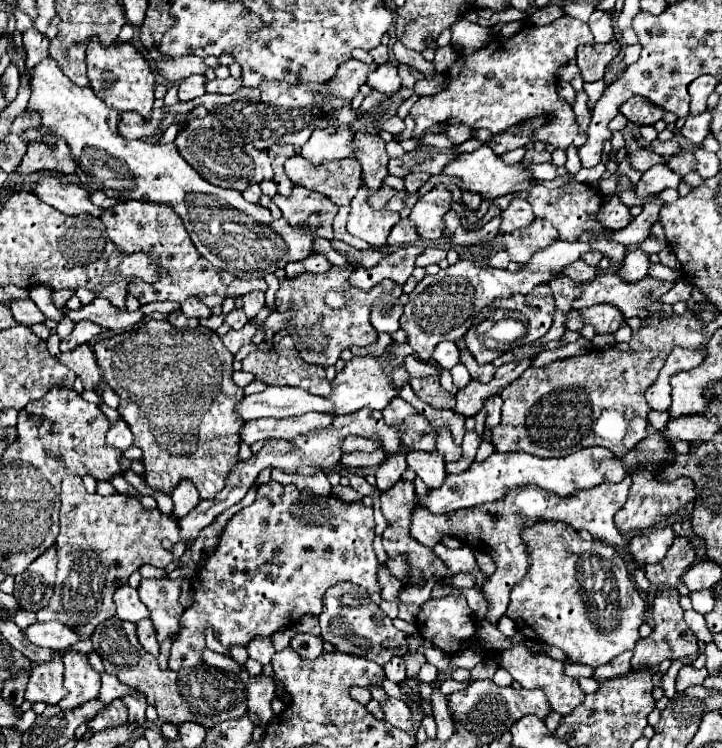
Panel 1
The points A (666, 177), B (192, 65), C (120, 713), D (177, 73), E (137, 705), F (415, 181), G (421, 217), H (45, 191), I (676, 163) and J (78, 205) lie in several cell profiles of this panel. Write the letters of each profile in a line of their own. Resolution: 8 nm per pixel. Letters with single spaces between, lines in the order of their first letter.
A
B D
C
E
F
G
H J
I

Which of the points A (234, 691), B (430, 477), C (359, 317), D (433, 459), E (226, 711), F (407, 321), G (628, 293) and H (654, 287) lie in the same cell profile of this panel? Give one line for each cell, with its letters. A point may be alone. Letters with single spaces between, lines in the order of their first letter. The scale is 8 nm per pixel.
A E
B D
C
F
G H

